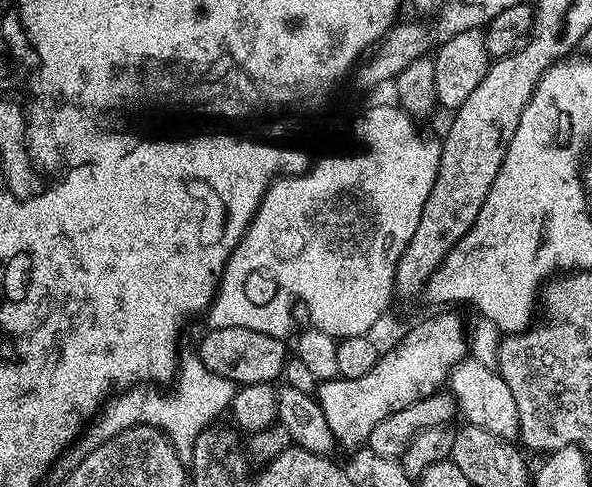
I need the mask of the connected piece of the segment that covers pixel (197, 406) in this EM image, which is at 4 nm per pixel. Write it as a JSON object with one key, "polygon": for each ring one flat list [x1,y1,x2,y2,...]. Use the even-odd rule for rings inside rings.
{"polygon":[[193,351,189,355,185,353,180,356,174,385,175,389,171,394,160,393,158,386,149,383,140,383,114,394,95,414,79,440,59,458,58,468,63,468,63,471,77,468,91,451,100,448,106,441,121,435,127,429,132,429,134,425,153,426,162,430,177,451,180,461,189,465,197,438,204,429,215,423,213,421,222,412,224,414,230,408,237,386,234,381,209,371]]}

